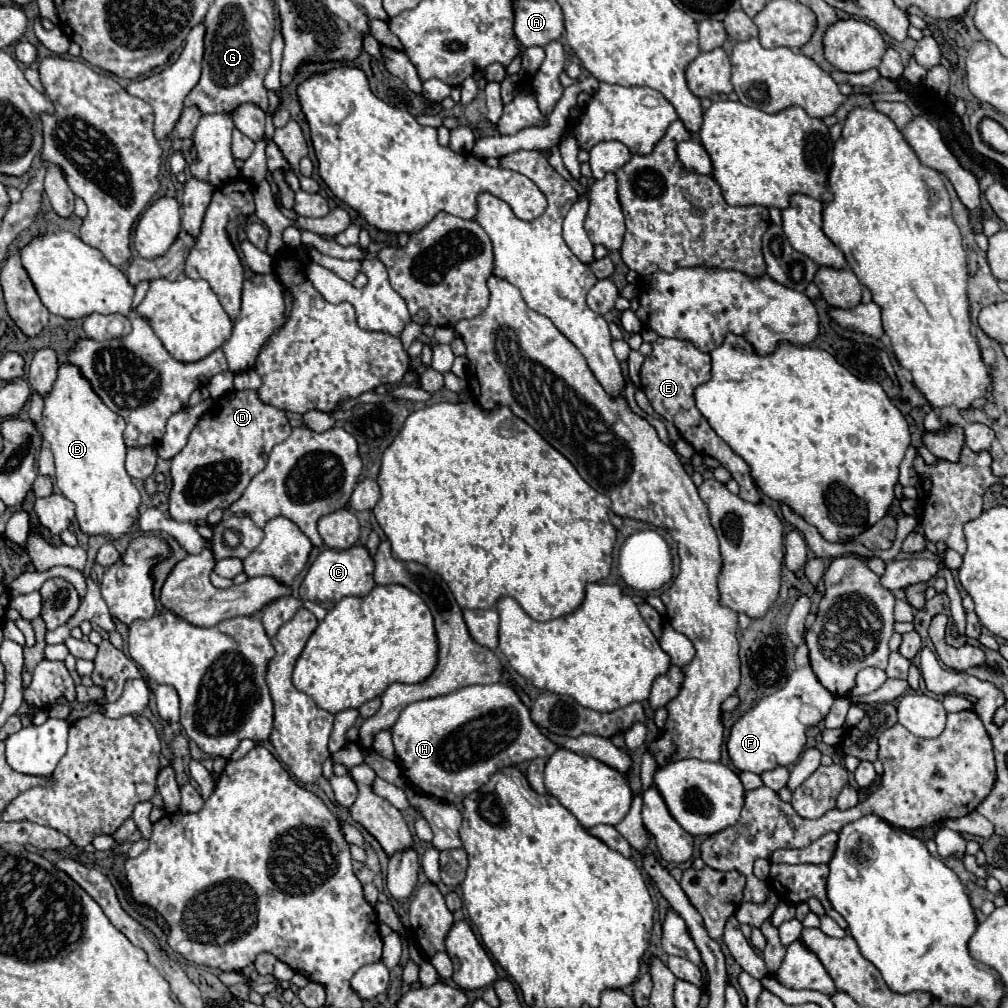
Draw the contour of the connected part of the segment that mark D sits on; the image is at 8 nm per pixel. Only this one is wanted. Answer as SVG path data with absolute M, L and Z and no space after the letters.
M232 390L218 398L198 420L188 444L172 458L172 490L168 500L170 518L176 522L198 522L214 510L230 508L246 490L252 476L264 470L272 446L284 442L292 432L282 410L258 400L254 390Z

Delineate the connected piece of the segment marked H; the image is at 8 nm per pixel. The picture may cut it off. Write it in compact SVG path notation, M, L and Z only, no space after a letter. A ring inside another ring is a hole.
M504 682L466 686L446 696L408 704L392 728L392 740L404 776L414 786L420 786L422 792L454 802L456 806L460 806L468 794L480 790L494 772L538 756L552 756L560 748L556 742L546 738L534 722L530 722L530 710L524 706L518 692Z

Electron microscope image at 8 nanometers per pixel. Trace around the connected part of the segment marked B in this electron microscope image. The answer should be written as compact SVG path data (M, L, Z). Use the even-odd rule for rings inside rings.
M60 364L56 384L48 398L44 398L42 424L42 438L48 442L56 462L56 486L76 504L80 530L88 536L120 540L140 514L140 492L124 468L124 420L100 402L88 380L80 378L76 366Z

